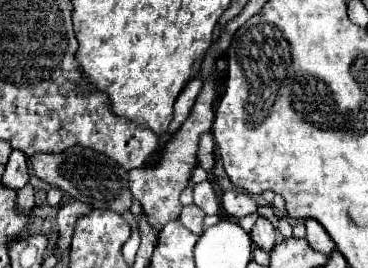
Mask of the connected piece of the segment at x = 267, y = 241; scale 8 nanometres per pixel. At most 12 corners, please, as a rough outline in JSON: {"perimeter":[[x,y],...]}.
{"perimeter":[[259,219],[251,231],[255,247],[271,251],[275,229],[267,219]]}

